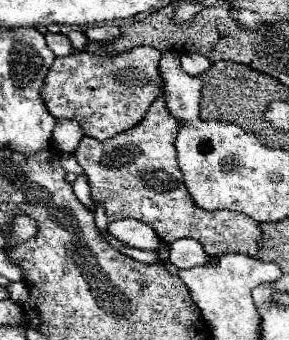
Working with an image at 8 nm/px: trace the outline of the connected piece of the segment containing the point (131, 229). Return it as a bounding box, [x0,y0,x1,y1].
[107,219,161,251]

